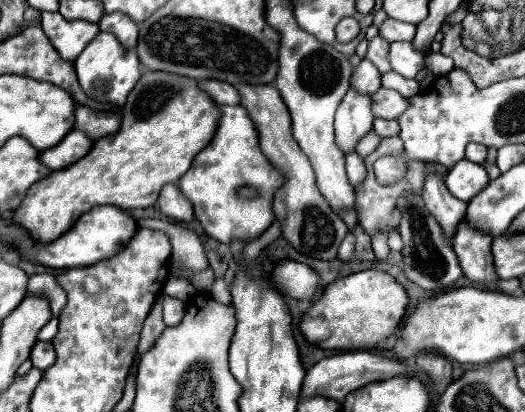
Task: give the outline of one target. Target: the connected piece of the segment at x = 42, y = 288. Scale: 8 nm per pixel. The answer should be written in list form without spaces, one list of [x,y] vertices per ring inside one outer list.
[[[43,273],[43,275],[33,275],[29,279],[29,285],[27,285],[27,293],[43,293],[51,299],[51,311],[55,317],[59,317],[61,309],[65,307],[67,303],[67,293],[65,289],[57,283],[57,279],[49,273]]]

